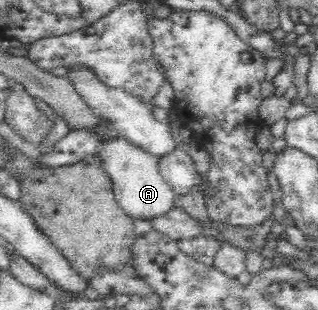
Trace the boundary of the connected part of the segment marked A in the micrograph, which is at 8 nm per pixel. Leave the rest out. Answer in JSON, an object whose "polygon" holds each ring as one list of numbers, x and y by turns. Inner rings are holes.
{"polygon":[[124,137,100,143,96,154,103,158,103,166,110,174,117,203,132,220,152,222,172,210,178,195,160,174,157,156,144,152]]}

